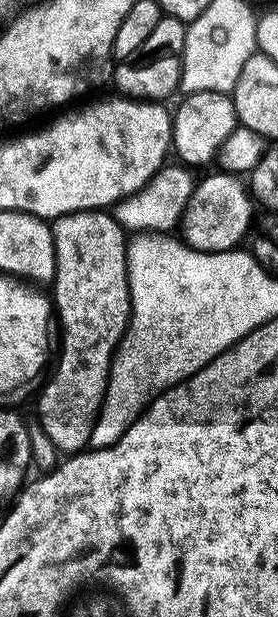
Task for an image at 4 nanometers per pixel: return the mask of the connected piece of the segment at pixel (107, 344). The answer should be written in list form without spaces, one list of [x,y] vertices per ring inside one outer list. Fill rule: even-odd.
[[[102,209],[93,211],[73,211],[70,215],[59,215],[53,220],[52,230],[54,232],[54,278],[52,280],[52,307],[56,312],[56,323],[62,326],[62,352],[58,355],[58,364],[54,367],[54,376],[42,387],[42,396],[38,399],[38,423],[42,426],[42,431],[46,434],[46,439],[58,451],[62,453],[82,453],[90,447],[92,437],[92,425],[98,416],[98,410],[102,408],[102,398],[106,392],[106,382],[110,376],[110,360],[114,357],[114,352],[119,346],[120,340],[127,330],[130,321],[130,286],[126,280],[126,245],[127,236],[124,228],[113,218],[110,213]]]

